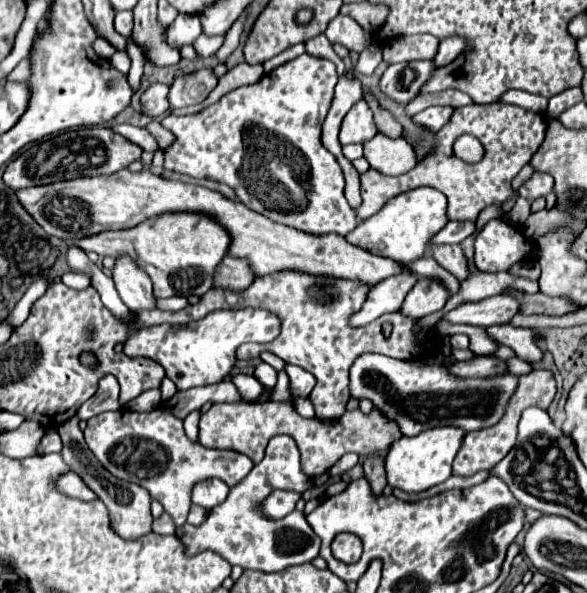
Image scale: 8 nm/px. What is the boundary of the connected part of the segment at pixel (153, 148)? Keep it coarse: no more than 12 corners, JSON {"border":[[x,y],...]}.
{"border":[[112,127],[148,153],[160,151],[156,139],[142,127]]}

